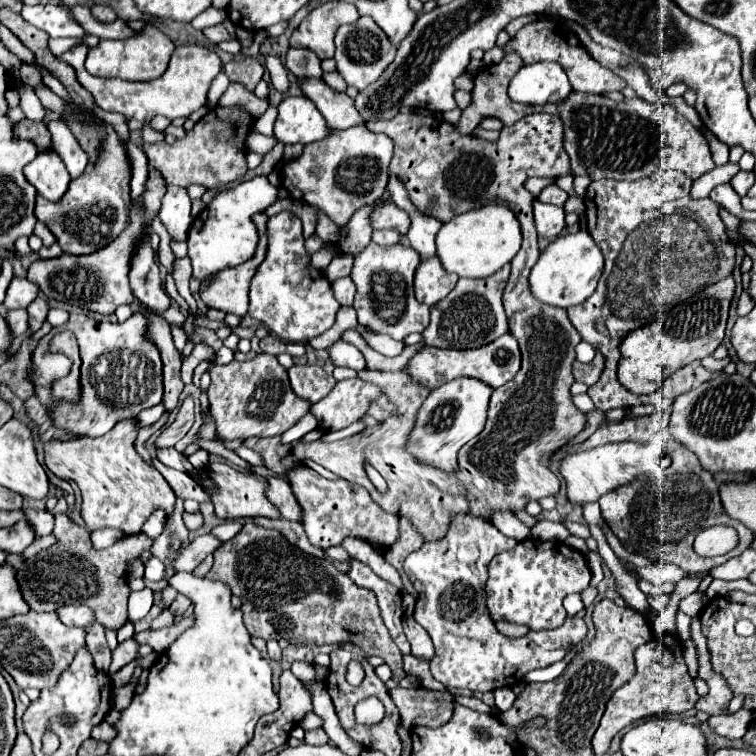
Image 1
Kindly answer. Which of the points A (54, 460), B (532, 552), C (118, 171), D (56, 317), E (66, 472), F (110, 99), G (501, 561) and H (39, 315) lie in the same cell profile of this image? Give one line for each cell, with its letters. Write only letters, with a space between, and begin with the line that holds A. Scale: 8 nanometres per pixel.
A E
B G
C
D
F
H

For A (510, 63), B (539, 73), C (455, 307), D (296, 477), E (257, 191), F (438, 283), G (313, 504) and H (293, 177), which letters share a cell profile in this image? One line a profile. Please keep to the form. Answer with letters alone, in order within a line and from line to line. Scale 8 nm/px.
A
B
C
D G
E
F
H

